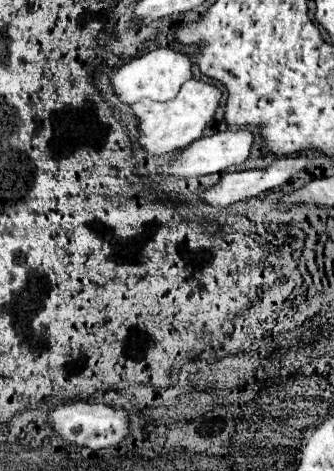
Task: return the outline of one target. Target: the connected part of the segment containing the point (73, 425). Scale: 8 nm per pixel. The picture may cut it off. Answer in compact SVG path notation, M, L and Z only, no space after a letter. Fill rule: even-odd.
M64 403L56 405L48 411L48 423L54 429L54 433L62 439L66 445L78 445L78 447L88 447L88 449L104 449L118 445L122 439L128 437L130 433L130 423L126 419L124 409L114 409L108 405L96 405L96 403Z

